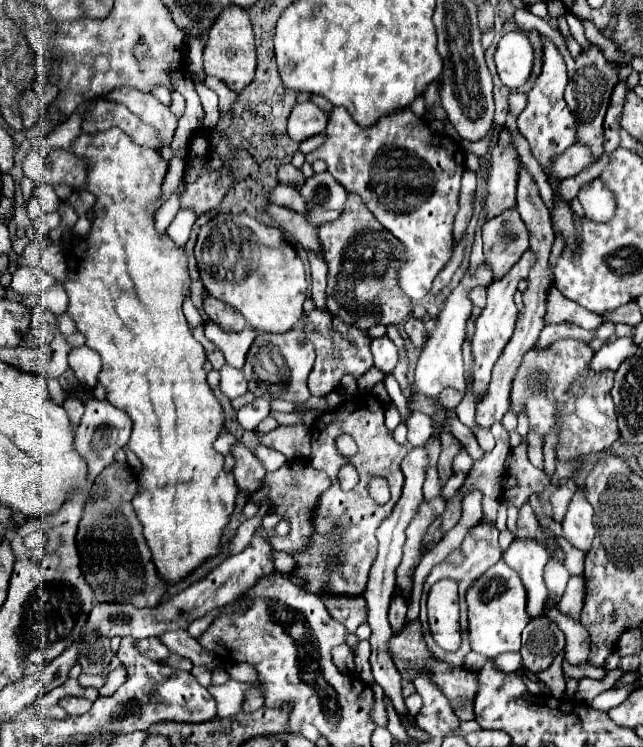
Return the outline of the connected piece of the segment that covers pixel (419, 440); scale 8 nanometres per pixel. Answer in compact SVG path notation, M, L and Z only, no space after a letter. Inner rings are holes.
M414 412L406 422L406 426L408 426L408 442L412 446L424 446L432 436L432 420L424 412Z

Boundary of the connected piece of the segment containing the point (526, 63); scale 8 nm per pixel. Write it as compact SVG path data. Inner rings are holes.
M514 30L514 32L508 32L506 36L502 36L494 60L496 60L500 80L510 90L518 90L520 86L524 86L528 82L528 78L532 74L534 48L524 32Z

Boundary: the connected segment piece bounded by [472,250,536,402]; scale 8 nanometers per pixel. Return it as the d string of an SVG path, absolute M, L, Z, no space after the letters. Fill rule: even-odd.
M532 250L524 252L524 256L512 266L512 270L508 274L504 274L502 278L494 280L488 286L488 302L486 308L482 310L482 314L476 320L476 334L472 338L472 358L474 358L474 370L472 370L472 392L474 392L474 400L482 402L482 396L488 392L488 384L490 384L490 374L492 374L492 366L496 364L496 360L500 358L504 346L510 342L510 336L514 332L514 324L516 324L516 314L518 308L514 304L514 292L516 286L522 278L528 276L530 266L534 266L536 256Z

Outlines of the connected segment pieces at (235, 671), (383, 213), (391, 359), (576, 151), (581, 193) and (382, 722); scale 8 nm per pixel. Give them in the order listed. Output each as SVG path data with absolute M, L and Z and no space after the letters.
M246 662L230 666L228 672L230 672L230 678L238 680L238 682L250 682L250 680L254 680L254 676L258 676L258 672L254 672L254 668L250 668L250 664L246 664Z
M332 108L328 114L326 142L314 152L306 154L306 162L312 164L314 160L324 160L328 172L348 192L358 194L370 212L376 214L378 222L404 244L404 262L398 268L398 286L412 300L424 298L430 292L432 280L452 256L452 224L458 210L460 178L464 172L464 150L460 144L454 140L436 140L428 124L416 118L408 108L380 118L370 128L360 128L346 108Z
M388 336L372 340L372 354L374 354L376 368L380 368L384 372L394 370L396 362L398 362L398 348L394 346L394 342Z
M574 144L566 152L562 152L562 156L554 156L554 164L550 166L550 172L554 172L558 180L564 180L576 176L580 170L588 168L590 164L594 164L590 150L586 146Z
M598 178L584 184L578 190L576 198L580 200L582 208L586 210L586 216L596 222L608 222L614 216L614 210L616 210L614 194Z
M372 680L370 682L370 688L372 688L372 692L374 692L374 702L372 702L372 720L380 726L380 728L386 728L386 724L388 724L388 716L386 716L386 702L384 702L384 692L382 692L382 686L376 682L376 680Z

